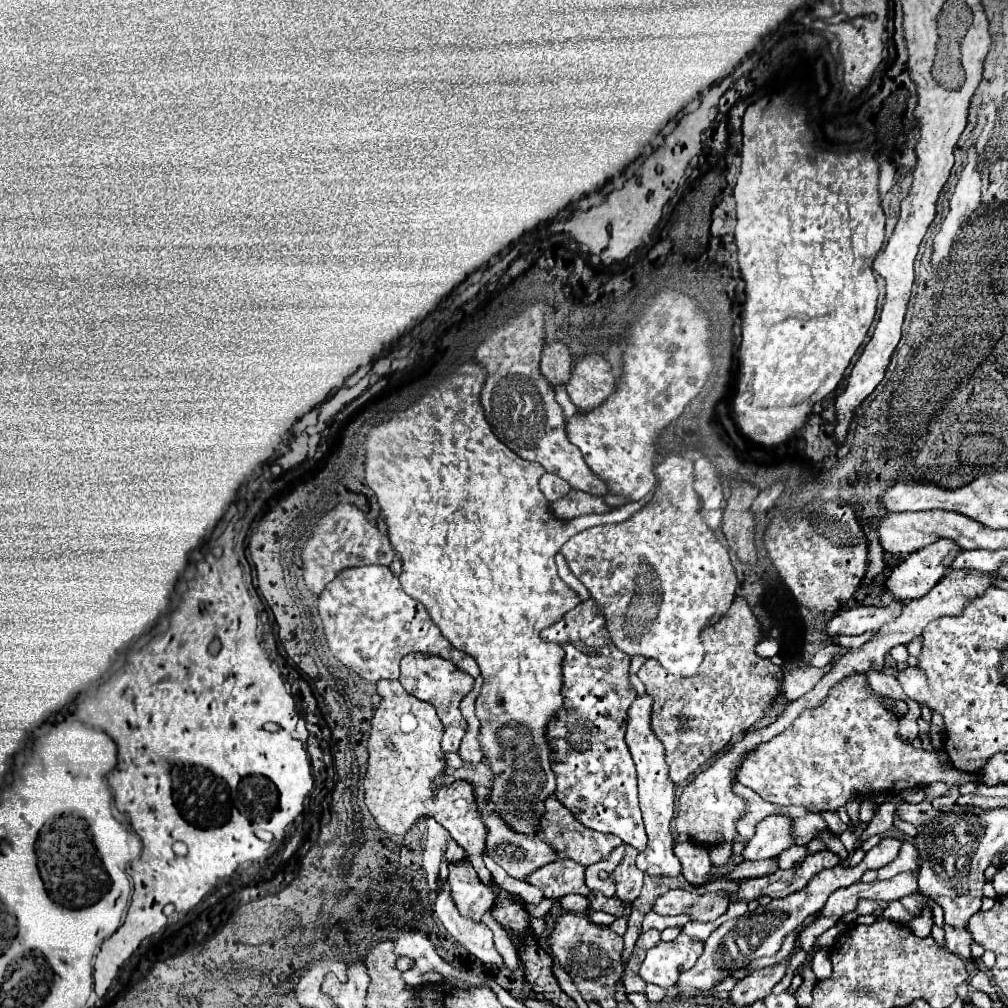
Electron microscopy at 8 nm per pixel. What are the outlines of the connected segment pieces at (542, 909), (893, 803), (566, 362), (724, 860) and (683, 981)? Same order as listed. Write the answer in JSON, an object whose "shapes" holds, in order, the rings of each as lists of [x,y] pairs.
{"shapes":[[[[542,900],[542,902],[538,902],[538,904],[530,904],[530,902],[522,902],[522,906],[524,906],[524,910],[528,912],[528,916],[530,918],[540,918],[540,916],[544,916],[550,908],[552,908],[552,900]]],[[[895,795],[893,796],[890,802],[885,802],[881,804],[878,808],[878,811],[873,816],[870,824],[866,827],[863,831],[857,845],[856,850],[860,849],[862,844],[871,836],[873,835],[882,835],[889,831],[893,827],[893,820],[894,820],[894,812],[896,806],[903,804],[904,801],[900,796]]],[[[560,340],[548,342],[542,350],[540,370],[552,386],[568,382],[570,370],[572,370],[572,354],[568,352],[568,346]]],[[[724,843],[709,851],[710,860],[713,865],[718,867],[725,866],[730,861],[730,856],[732,853],[732,843]]],[[[886,836],[880,840],[880,844],[876,844],[864,856],[864,860],[858,866],[844,868],[838,864],[834,868],[822,870],[812,878],[812,882],[806,884],[806,888],[802,888],[786,898],[772,900],[768,906],[758,906],[756,912],[746,912],[740,918],[732,918],[732,920],[724,922],[704,942],[704,954],[698,958],[696,966],[680,974],[680,978],[676,982],[678,1000],[692,1000],[698,996],[708,996],[716,984],[720,984],[726,976],[732,976],[736,970],[746,968],[752,960],[762,958],[762,956],[774,956],[780,950],[784,936],[788,932],[792,932],[798,924],[802,924],[806,916],[820,910],[832,892],[836,892],[838,888],[846,888],[846,886],[860,882],[860,878],[866,870],[880,870],[880,868],[888,866],[890,862],[894,862],[898,852],[900,852],[900,846],[902,846],[902,842],[898,838]]]]}

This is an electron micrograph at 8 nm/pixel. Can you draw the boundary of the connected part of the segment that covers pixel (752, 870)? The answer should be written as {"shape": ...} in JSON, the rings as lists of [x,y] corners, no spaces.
{"shape":[[[770,858],[770,860],[764,860],[764,862],[742,862],[740,866],[736,866],[726,878],[728,880],[748,880],[748,878],[760,878],[760,876],[766,876],[766,874],[772,874],[778,870],[778,860],[776,858]]]}

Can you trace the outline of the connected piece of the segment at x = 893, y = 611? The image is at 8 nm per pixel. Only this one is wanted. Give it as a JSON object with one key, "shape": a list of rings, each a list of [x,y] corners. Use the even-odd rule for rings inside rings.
{"shape":[[[892,600],[892,604],[886,608],[860,606],[860,608],[842,610],[826,622],[822,634],[826,634],[828,638],[834,638],[834,636],[844,636],[844,634],[856,636],[864,632],[876,632],[884,622],[894,620],[900,614],[902,606],[904,606],[902,602]]]}

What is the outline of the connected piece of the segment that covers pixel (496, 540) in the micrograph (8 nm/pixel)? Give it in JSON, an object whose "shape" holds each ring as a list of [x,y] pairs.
{"shape":[[[468,360],[464,364],[460,364],[452,374],[448,374],[444,380],[440,380],[438,384],[430,386],[426,390],[424,396],[420,396],[412,406],[408,406],[402,412],[396,412],[388,422],[378,424],[376,428],[370,430],[368,440],[366,440],[366,484],[368,488],[372,488],[372,492],[378,498],[378,504],[386,516],[386,524],[388,524],[388,536],[390,542],[394,546],[394,550],[400,554],[402,558],[402,574],[400,574],[400,582],[406,594],[410,594],[412,598],[416,598],[418,602],[422,602],[426,606],[426,610],[430,612],[432,620],[436,622],[436,626],[442,630],[444,638],[450,640],[450,644],[466,654],[470,654],[478,666],[480,672],[484,676],[484,686],[482,692],[476,700],[476,716],[482,722],[480,728],[480,746],[482,752],[486,754],[486,758],[490,760],[490,768],[494,772],[494,776],[498,780],[494,780],[492,790],[490,790],[490,798],[492,802],[496,802],[500,806],[500,814],[504,814],[504,820],[508,822],[508,826],[512,826],[512,830],[520,830],[520,834],[536,834],[536,826],[540,822],[540,810],[544,810],[544,798],[548,798],[548,794],[554,794],[556,790],[556,776],[550,768],[550,750],[548,750],[548,742],[546,742],[546,724],[550,722],[550,718],[562,708],[562,696],[560,696],[560,688],[562,688],[562,658],[564,658],[564,650],[560,644],[556,642],[544,642],[540,640],[540,630],[550,626],[552,622],[556,622],[556,618],[562,618],[568,610],[576,608],[582,600],[578,598],[578,594],[574,590],[570,590],[558,576],[556,572],[556,564],[554,564],[554,556],[560,552],[562,544],[566,544],[574,534],[590,528],[590,526],[598,526],[598,524],[610,524],[610,522],[622,522],[626,518],[630,518],[636,510],[642,508],[644,502],[648,502],[646,498],[640,502],[632,502],[620,508],[614,508],[612,512],[606,514],[588,514],[588,516],[578,516],[574,520],[558,520],[542,490],[538,488],[538,480],[544,474],[544,468],[536,466],[534,462],[524,462],[522,458],[518,458],[512,450],[508,450],[508,446],[504,446],[490,430],[490,424],[484,418],[484,410],[480,404],[480,390],[484,386],[486,380],[486,370],[480,362],[476,360]]]}

